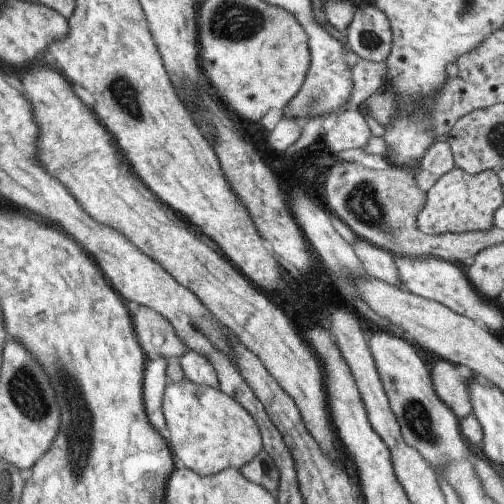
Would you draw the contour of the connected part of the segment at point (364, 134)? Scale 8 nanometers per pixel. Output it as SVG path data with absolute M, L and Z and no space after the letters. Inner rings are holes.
M347 109L337 115L335 126L322 137L332 154L343 150L362 149L371 138L371 130L359 110Z

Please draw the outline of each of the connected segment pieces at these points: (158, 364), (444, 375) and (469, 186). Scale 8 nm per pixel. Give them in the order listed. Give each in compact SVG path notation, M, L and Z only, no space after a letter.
M149 360L145 370L145 404L153 428L164 437L170 435L163 412L163 398L170 379L167 374L168 360Z
M438 358L431 366L431 383L437 398L455 414L458 421L472 415L473 408L467 392L470 378L459 374L457 366Z
M451 168L444 173L438 180L427 190L424 206L416 217L416 226L423 234L432 235L434 233L445 234L463 234L463 232L485 232L493 228L493 214L499 206L503 205L500 182L497 178L496 170L483 170L475 175L466 174L459 168Z

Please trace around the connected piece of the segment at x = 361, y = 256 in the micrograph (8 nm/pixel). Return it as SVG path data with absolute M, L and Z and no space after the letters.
M357 239L352 245L353 253L357 256L357 260L361 262L363 269L373 278L402 288L399 282L399 274L397 274L397 266L393 262L393 254L381 248L371 246L371 244Z

